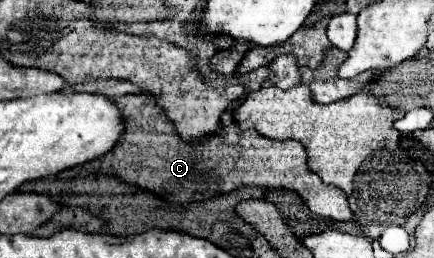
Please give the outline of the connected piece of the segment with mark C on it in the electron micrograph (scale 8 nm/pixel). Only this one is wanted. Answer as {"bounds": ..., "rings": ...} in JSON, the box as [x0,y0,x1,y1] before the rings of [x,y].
{"bounds":[66,95,354,221],"rings":[[[124,95],[116,97],[114,101],[118,103],[126,119],[126,133],[118,139],[112,151],[86,165],[70,169],[66,173],[68,177],[108,173],[120,177],[126,183],[150,189],[162,199],[184,203],[230,193],[244,185],[284,187],[300,193],[310,211],[320,217],[330,217],[336,221],[350,221],[354,217],[346,193],[338,187],[324,185],[322,179],[314,171],[310,171],[306,147],[296,139],[278,141],[260,135],[256,129],[238,129],[238,133],[212,133],[200,137],[198,141],[184,141],[182,137],[178,137],[174,123],[158,105],[154,95]]]}

